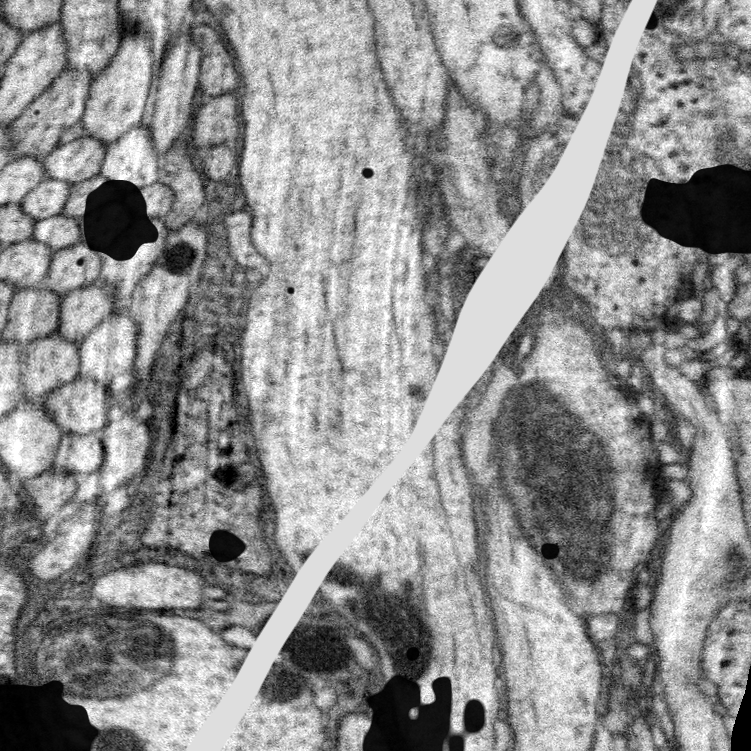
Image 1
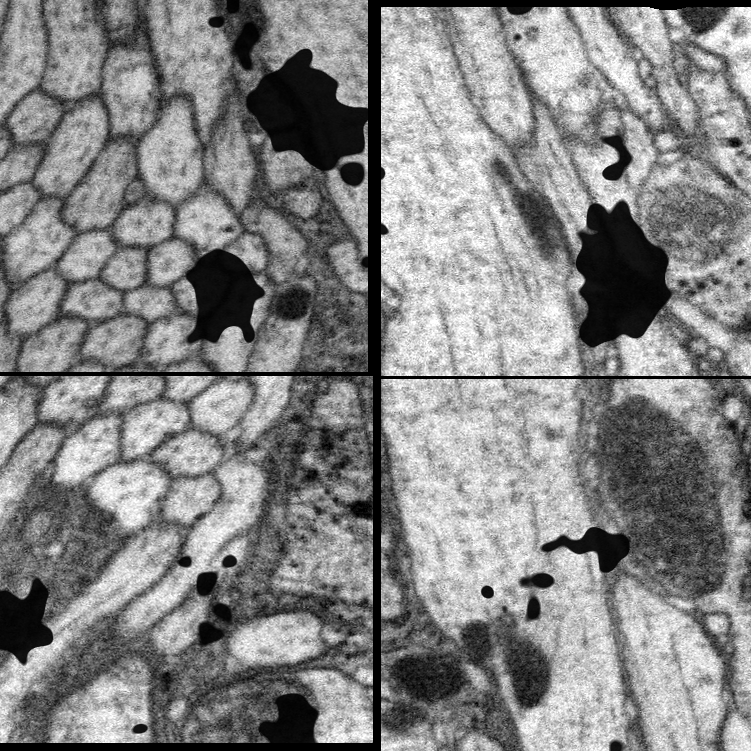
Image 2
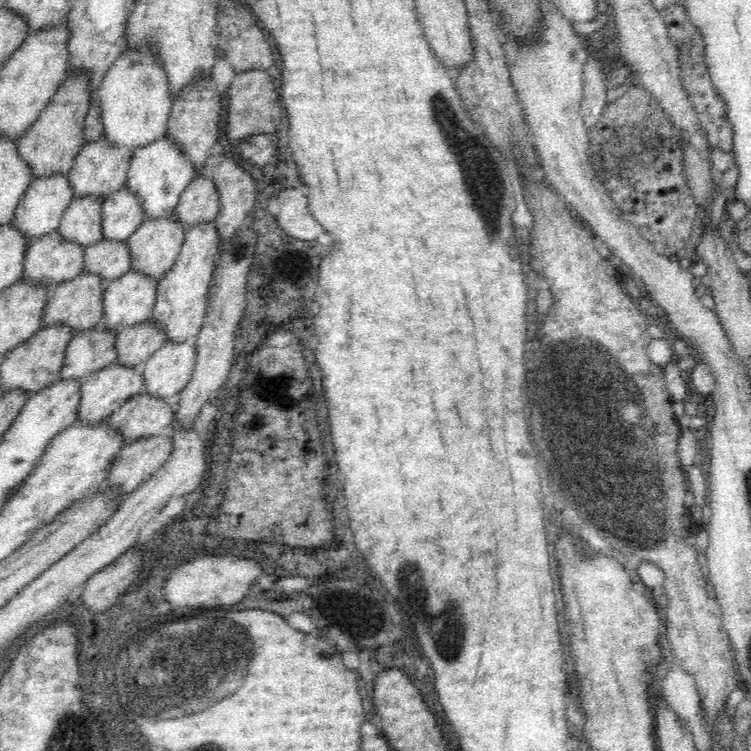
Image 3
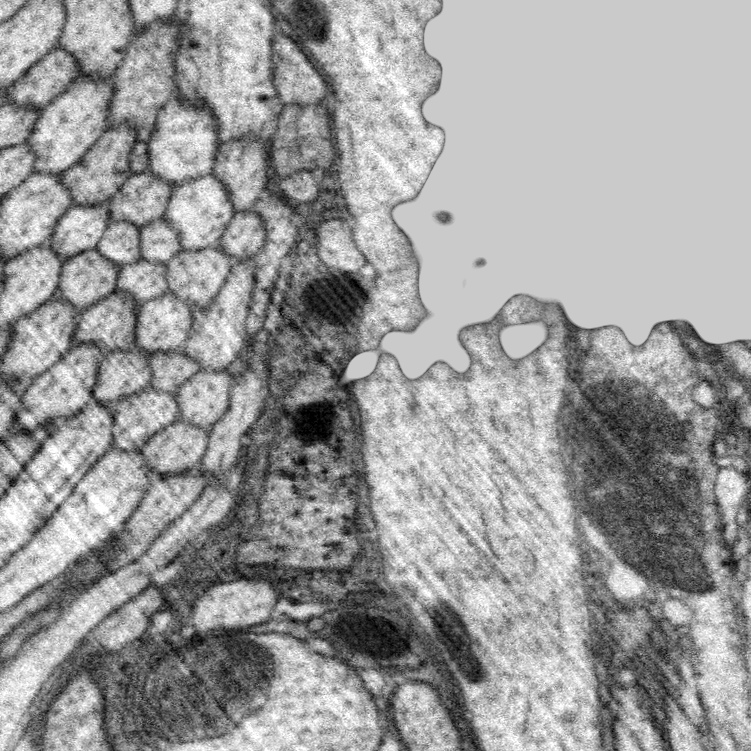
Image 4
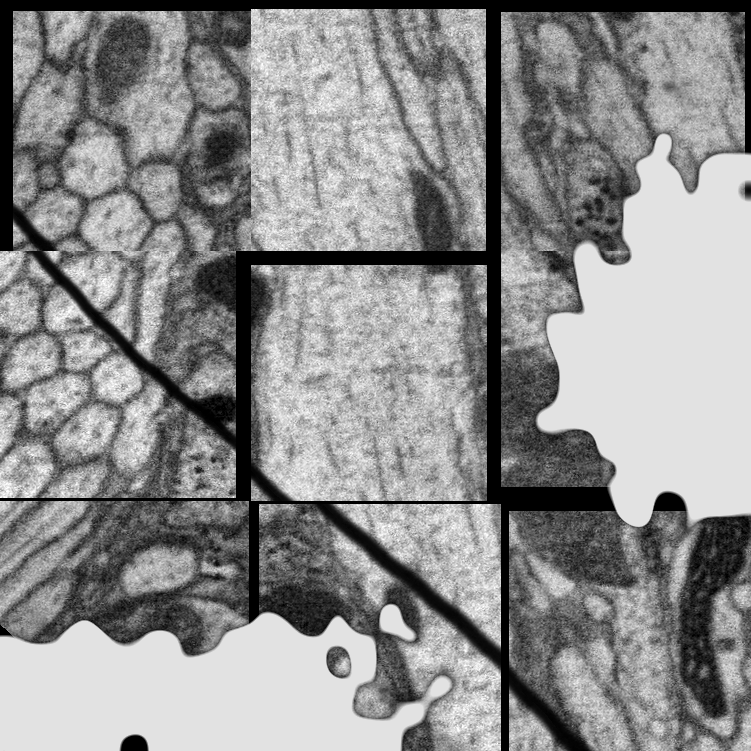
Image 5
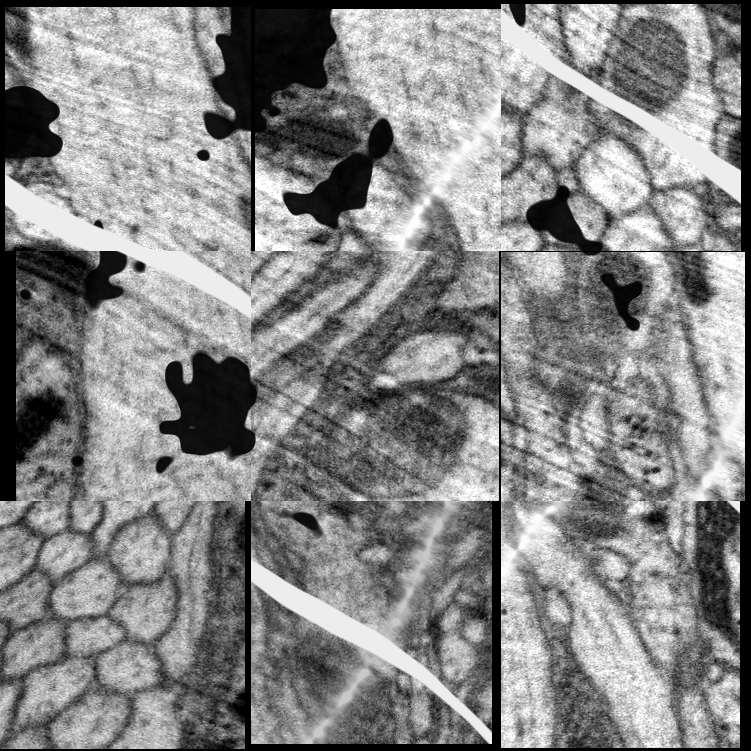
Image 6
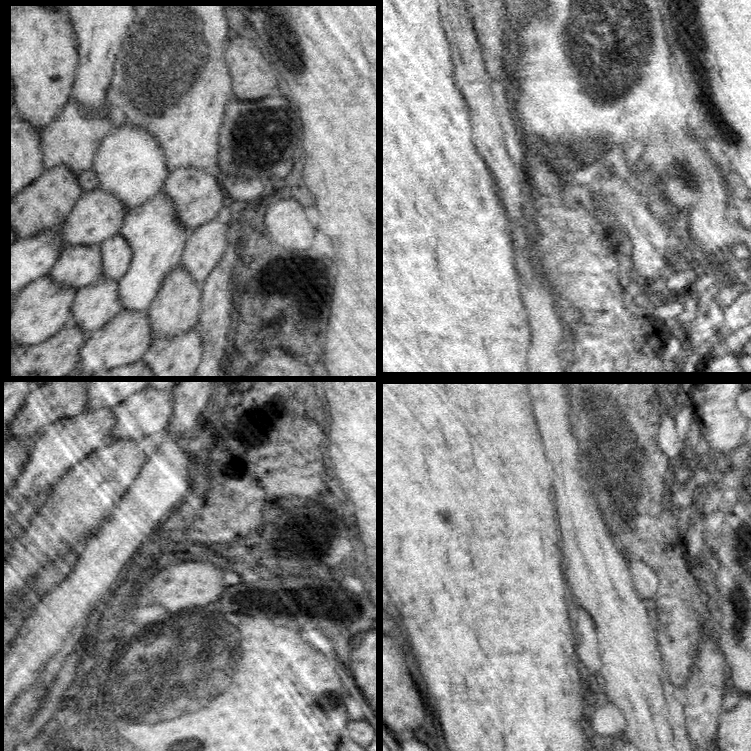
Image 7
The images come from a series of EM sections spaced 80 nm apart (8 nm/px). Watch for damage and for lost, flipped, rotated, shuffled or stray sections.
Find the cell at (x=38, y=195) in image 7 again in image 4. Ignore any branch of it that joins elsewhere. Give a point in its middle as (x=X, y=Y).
(x=98, y=178)

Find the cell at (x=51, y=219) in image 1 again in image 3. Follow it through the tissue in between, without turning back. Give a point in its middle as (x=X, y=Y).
(x=111, y=262)

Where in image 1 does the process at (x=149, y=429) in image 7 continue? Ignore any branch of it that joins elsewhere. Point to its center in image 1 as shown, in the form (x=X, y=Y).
(x=113, y=348)

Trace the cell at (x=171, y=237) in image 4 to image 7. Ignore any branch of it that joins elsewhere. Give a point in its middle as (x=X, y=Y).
(x=116, y=255)

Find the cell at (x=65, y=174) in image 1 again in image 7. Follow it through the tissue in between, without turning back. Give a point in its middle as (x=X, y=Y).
(x=96, y=217)

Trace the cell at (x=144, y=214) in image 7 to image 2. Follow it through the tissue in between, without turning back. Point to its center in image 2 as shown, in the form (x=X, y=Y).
(x=208, y=223)

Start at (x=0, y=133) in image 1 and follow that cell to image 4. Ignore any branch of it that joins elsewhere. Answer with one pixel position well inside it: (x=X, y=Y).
(x=25, y=220)

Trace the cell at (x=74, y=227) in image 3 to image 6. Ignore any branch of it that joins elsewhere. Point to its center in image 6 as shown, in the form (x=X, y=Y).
(x=47, y=518)

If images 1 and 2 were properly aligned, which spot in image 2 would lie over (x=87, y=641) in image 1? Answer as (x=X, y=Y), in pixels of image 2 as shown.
(x=238, y=713)

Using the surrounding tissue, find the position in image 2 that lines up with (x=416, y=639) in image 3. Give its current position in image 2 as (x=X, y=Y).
(x=490, y=694)

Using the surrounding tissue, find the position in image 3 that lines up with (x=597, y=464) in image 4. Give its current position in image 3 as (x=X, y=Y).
(x=559, y=424)

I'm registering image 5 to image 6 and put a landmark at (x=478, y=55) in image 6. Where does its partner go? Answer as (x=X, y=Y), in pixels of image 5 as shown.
(x=441, y=571)

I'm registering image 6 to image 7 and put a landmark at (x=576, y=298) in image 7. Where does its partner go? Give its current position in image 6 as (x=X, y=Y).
(x=305, y=550)

